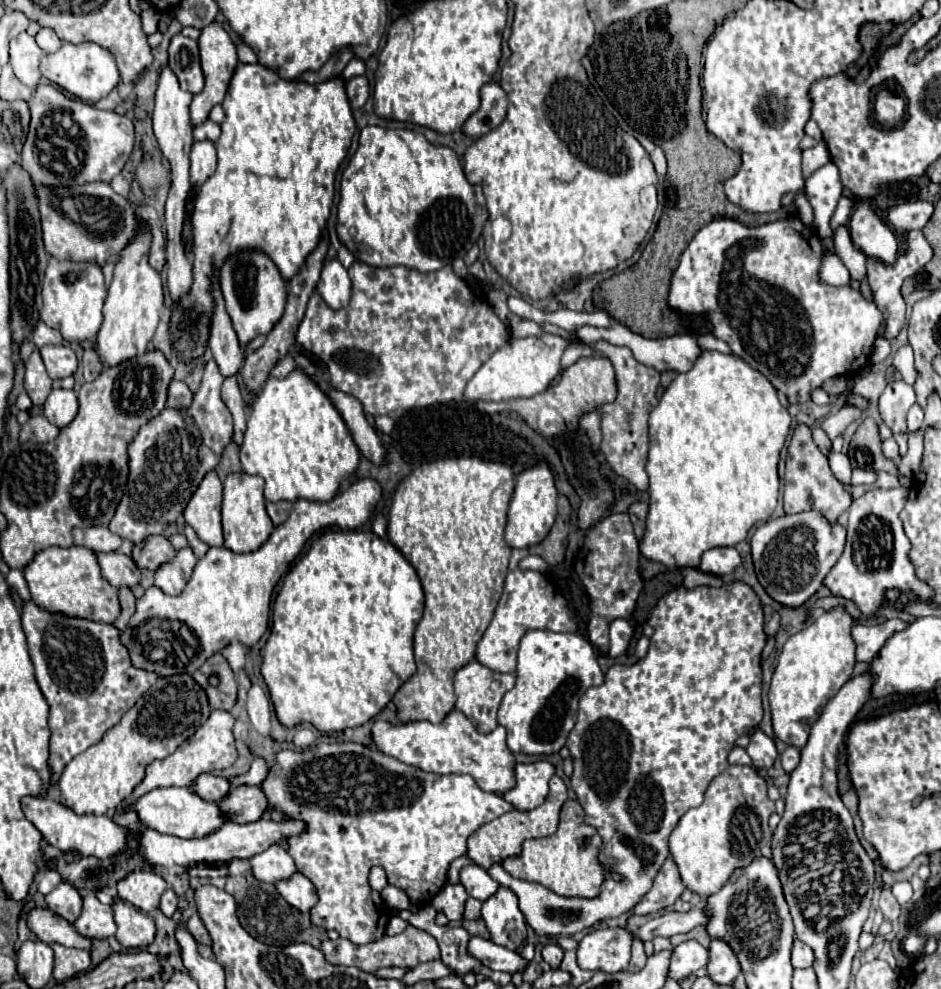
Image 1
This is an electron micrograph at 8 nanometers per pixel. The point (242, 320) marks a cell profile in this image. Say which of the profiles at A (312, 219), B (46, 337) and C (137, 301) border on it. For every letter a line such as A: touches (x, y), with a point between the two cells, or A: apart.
A: touches (264, 254)
B: apart
C: apart

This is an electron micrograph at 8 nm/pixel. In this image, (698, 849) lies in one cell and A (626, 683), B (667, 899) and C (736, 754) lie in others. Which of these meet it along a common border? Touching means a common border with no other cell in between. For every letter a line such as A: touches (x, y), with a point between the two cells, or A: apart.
A: touches (692, 807)
B: touches (678, 871)
C: touches (740, 764)

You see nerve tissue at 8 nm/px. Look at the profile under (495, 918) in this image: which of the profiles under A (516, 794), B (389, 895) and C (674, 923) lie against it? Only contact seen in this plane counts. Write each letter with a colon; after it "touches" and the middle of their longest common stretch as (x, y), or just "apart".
A: apart
B: apart
C: apart

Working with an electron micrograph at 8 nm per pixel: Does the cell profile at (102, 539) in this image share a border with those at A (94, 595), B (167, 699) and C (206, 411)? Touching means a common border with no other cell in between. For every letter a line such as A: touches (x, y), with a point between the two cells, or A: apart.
A: touches (90, 549)
B: apart
C: touches (114, 532)

